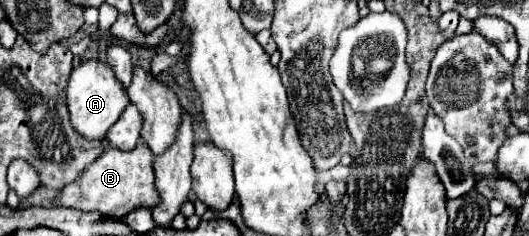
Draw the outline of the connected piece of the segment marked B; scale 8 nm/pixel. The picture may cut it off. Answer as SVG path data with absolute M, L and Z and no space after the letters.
M146 143L136 145L132 151L120 151L116 147L108 147L102 155L90 163L84 173L80 173L78 181L72 181L54 197L60 207L74 207L80 211L98 211L104 217L122 219L126 213L138 207L152 207L158 203L158 193L154 187L154 171L152 171L152 155Z

